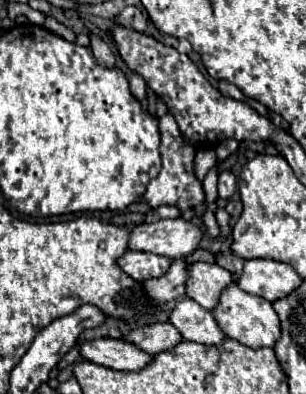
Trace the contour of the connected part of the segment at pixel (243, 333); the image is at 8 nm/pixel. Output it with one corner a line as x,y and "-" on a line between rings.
228,285
220,293
218,305
212,309
212,315
226,337
236,339
248,347
274,347
274,343
280,339
280,321
276,311
272,309
272,303
258,295
240,291
238,285

